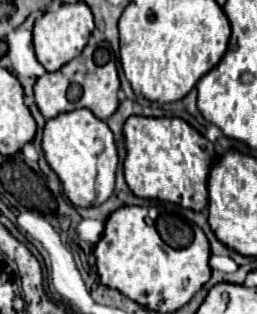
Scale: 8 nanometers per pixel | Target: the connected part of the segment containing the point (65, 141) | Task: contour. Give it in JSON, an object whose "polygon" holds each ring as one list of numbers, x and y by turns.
{"polygon":[[73,110,47,120,43,132,43,152,49,166,59,176,67,198,75,206,99,206,113,194,119,164,115,138,109,126,95,118,91,110]]}

